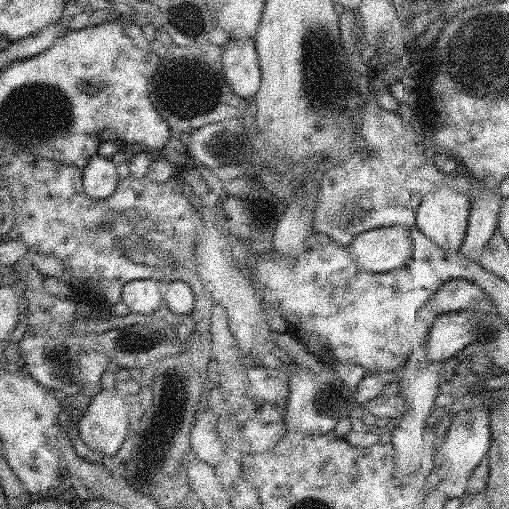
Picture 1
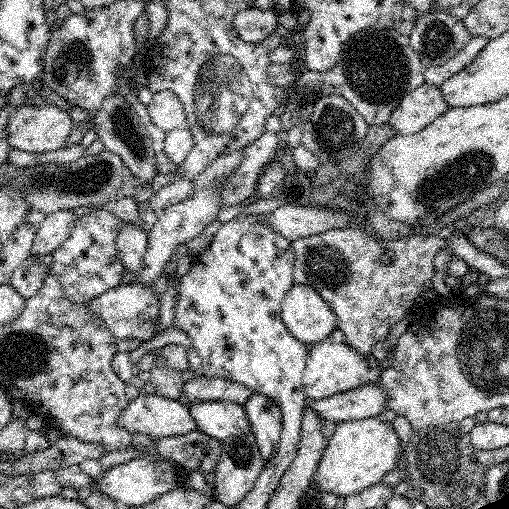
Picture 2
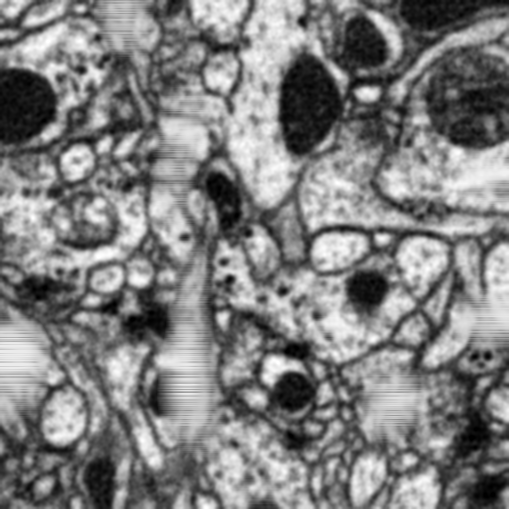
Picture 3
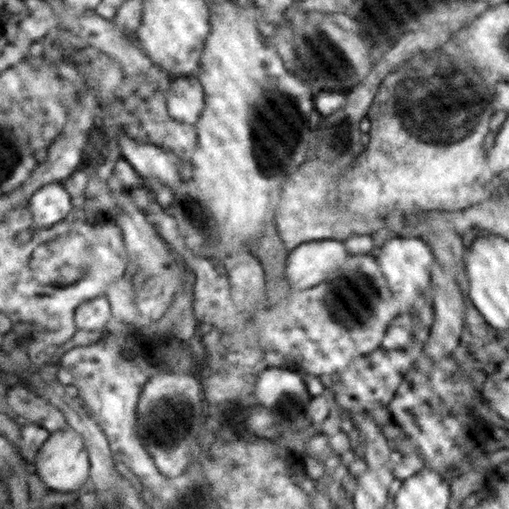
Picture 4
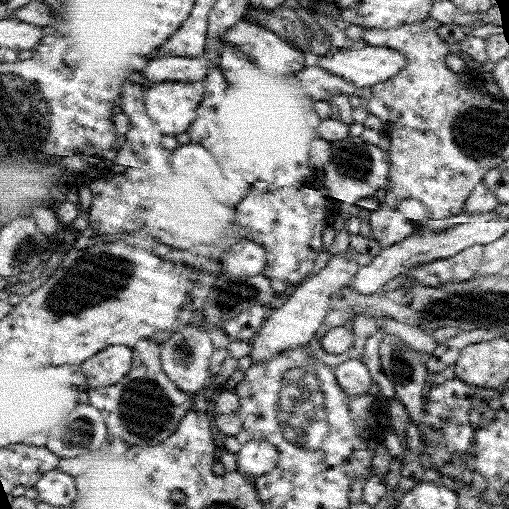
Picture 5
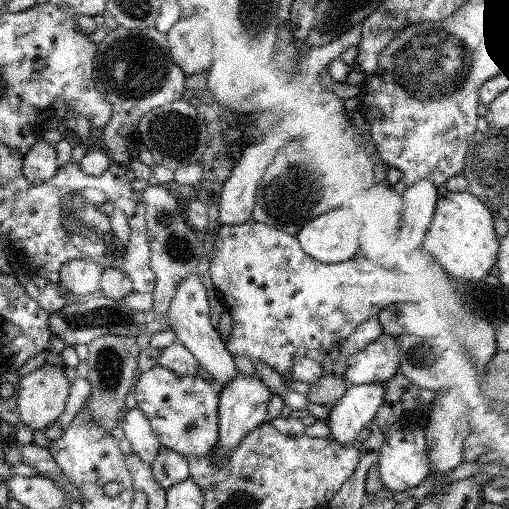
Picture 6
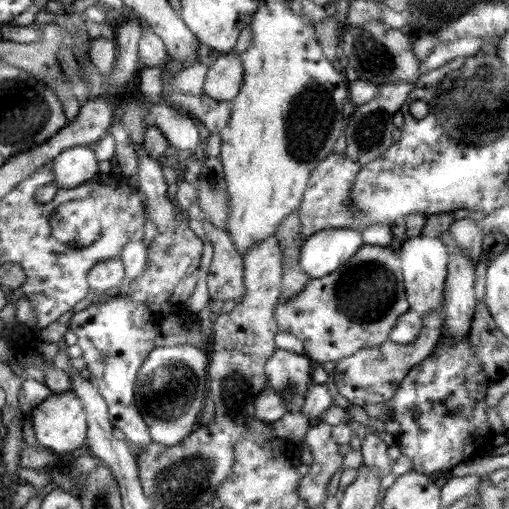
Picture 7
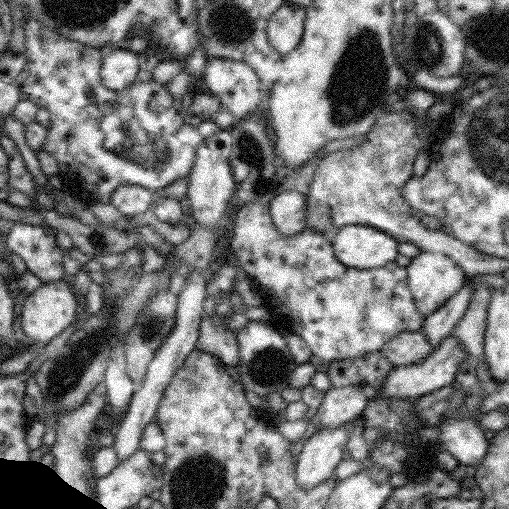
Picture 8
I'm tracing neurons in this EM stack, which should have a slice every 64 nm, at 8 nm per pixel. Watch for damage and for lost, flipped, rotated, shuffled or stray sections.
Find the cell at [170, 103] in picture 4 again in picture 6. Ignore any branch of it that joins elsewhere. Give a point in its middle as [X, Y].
[190, 40]

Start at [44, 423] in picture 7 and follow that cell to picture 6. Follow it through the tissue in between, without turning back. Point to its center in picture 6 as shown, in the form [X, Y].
[43, 398]

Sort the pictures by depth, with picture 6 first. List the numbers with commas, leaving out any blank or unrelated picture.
6, 2, 1, 5, 8, 3, 4, 7

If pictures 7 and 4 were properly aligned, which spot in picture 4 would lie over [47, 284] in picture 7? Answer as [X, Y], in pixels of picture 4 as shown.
[34, 327]

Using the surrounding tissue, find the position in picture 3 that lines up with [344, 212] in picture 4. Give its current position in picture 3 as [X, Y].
[368, 203]

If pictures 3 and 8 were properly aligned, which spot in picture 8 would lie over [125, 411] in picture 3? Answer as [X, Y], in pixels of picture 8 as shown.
[105, 329]

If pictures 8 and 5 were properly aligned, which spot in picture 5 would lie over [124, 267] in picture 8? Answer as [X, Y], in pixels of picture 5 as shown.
[406, 337]

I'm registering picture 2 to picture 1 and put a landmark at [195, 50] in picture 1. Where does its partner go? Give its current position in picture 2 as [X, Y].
[411, 61]

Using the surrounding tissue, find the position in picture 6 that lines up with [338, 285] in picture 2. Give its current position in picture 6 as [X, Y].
[312, 197]

